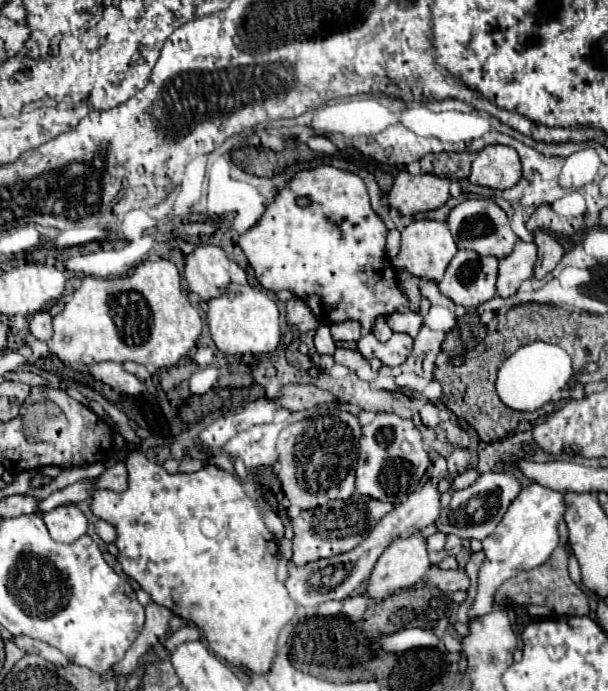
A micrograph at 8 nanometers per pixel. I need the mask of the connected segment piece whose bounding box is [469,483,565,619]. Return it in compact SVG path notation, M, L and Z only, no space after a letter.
M531 483L523 487L523 491L515 497L507 513L503 515L501 523L497 525L495 535L483 539L485 561L479 569L479 593L469 611L469 619L479 617L481 613L489 613L489 609L495 603L493 593L503 581L515 577L519 571L539 567L549 559L553 549L559 545L557 525L563 519L563 511L565 511L565 503L559 491L553 491L539 483Z

